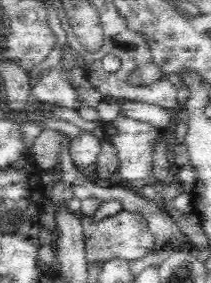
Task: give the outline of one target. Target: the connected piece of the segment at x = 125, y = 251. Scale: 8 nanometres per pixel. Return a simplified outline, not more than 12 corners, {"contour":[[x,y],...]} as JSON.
{"contour":[[140,212],[82,215],[86,264],[133,262],[154,246]]}

